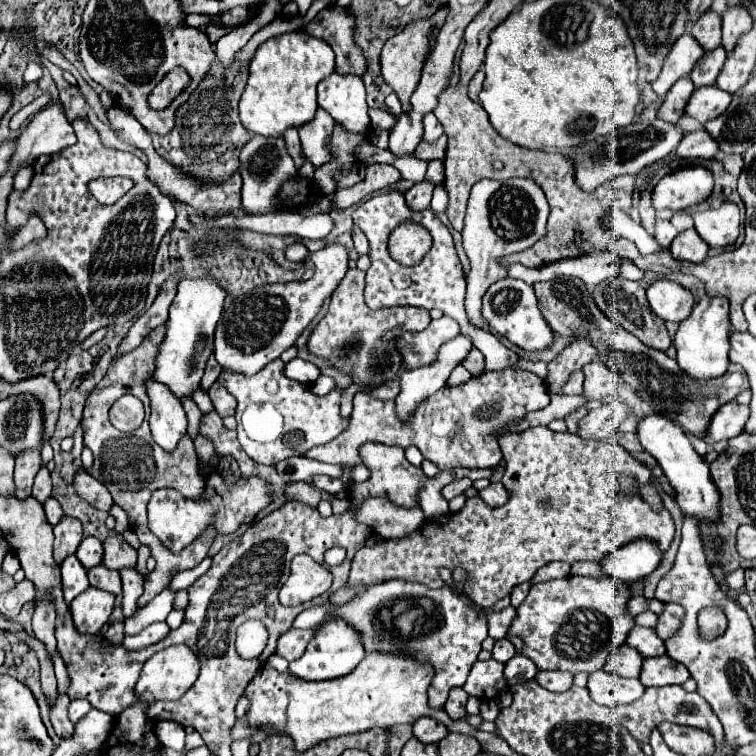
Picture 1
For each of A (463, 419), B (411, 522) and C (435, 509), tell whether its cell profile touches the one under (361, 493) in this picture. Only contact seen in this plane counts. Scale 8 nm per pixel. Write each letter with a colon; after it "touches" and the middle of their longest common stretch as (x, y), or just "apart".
A: touches (377, 443)
B: touches (387, 499)
C: touches (418, 493)

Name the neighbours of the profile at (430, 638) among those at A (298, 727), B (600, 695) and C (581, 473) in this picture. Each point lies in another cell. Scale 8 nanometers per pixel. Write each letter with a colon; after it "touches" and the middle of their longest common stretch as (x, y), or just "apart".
A: touches (417, 661)
B: apart
C: touches (408, 580)

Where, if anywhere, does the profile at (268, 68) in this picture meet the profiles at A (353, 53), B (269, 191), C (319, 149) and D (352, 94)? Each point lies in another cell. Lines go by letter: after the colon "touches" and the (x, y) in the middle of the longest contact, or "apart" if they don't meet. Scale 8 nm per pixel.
A: touches (324, 42)
B: touches (267, 137)
C: touches (310, 121)
D: touches (318, 85)

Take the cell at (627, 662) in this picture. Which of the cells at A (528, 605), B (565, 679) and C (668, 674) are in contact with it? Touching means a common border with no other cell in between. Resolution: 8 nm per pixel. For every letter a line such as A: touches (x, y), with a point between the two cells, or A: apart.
A: touches (611, 654)
B: apart
C: touches (641, 668)

